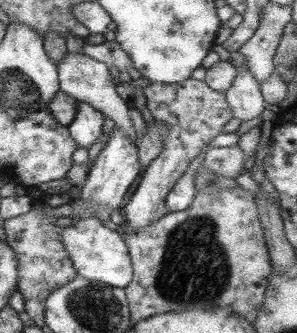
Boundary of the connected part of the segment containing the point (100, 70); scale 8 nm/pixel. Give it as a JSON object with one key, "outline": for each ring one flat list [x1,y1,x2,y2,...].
{"outline":[[66,52,62,58,55,64,57,70,57,81,59,89,76,100,76,102,84,102,94,110,101,112,107,118,110,118,114,125,122,129,122,132,134,143,135,133,132,128,132,121,128,118,128,107,124,101,118,97,115,87,110,81,110,73,104,63,98,62,88,56]]}

